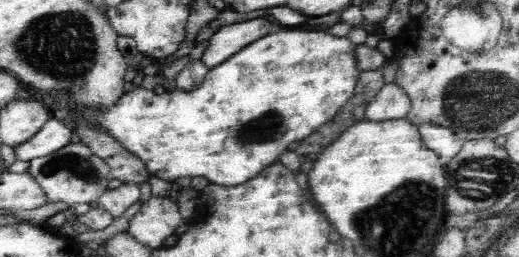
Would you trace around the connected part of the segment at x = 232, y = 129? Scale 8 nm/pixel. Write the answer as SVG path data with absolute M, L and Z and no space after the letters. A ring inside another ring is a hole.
M304 26L300 28L301 30L279 30L279 32L273 32L273 34L267 34L267 36L259 38L257 42L250 43L247 48L243 48L241 52L237 52L229 60L209 69L201 86L191 92L181 92L175 89L167 93L164 90L153 91L140 86L125 92L111 107L68 107L65 112L69 115L69 120L81 121L81 123L89 125L91 129L109 133L117 143L129 150L130 153L137 155L145 163L151 176L159 177L165 181L176 181L180 177L202 176L213 184L226 187L243 184L243 182L253 178L253 175L259 174L267 166L275 163L278 155L287 151L289 144L303 140L309 134L313 134L319 126L332 120L335 114L353 96L361 72L357 62L357 48L359 48L359 45L353 44L346 36L339 38L339 36L331 36L329 32L323 32L320 29L311 29Z

